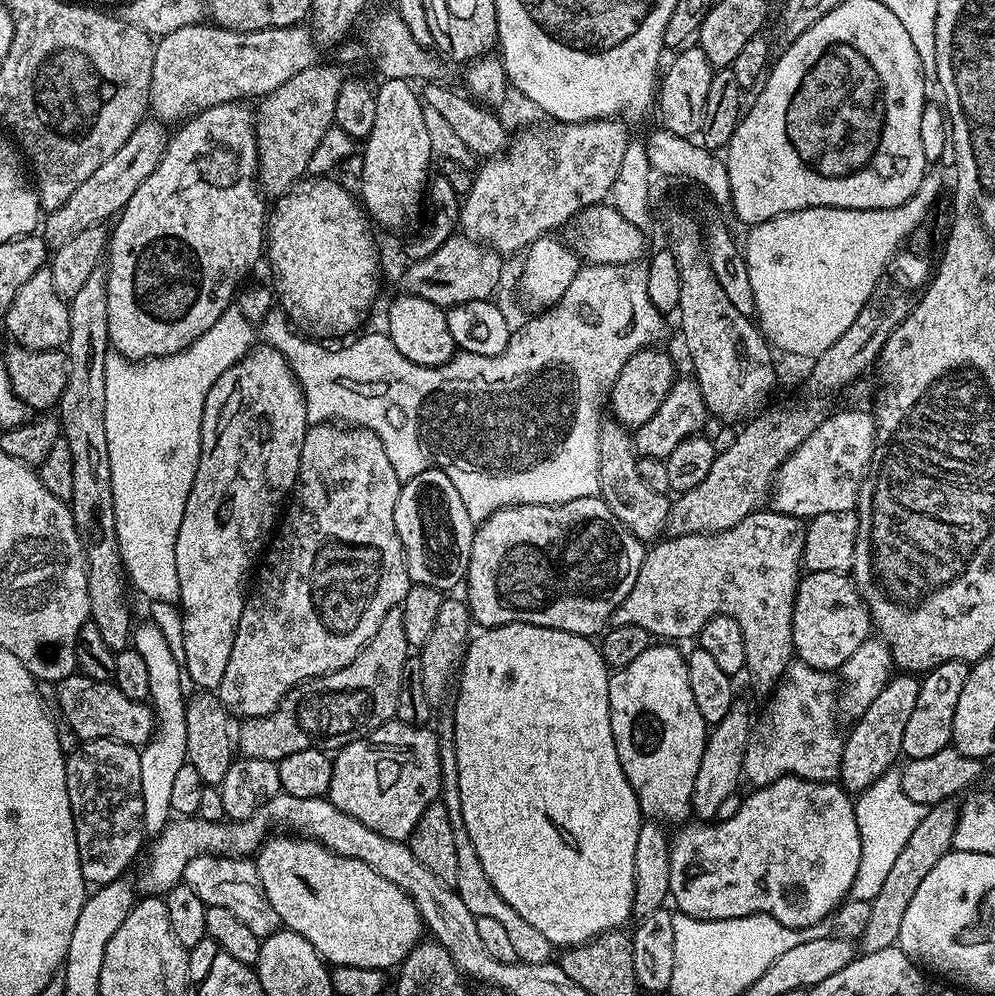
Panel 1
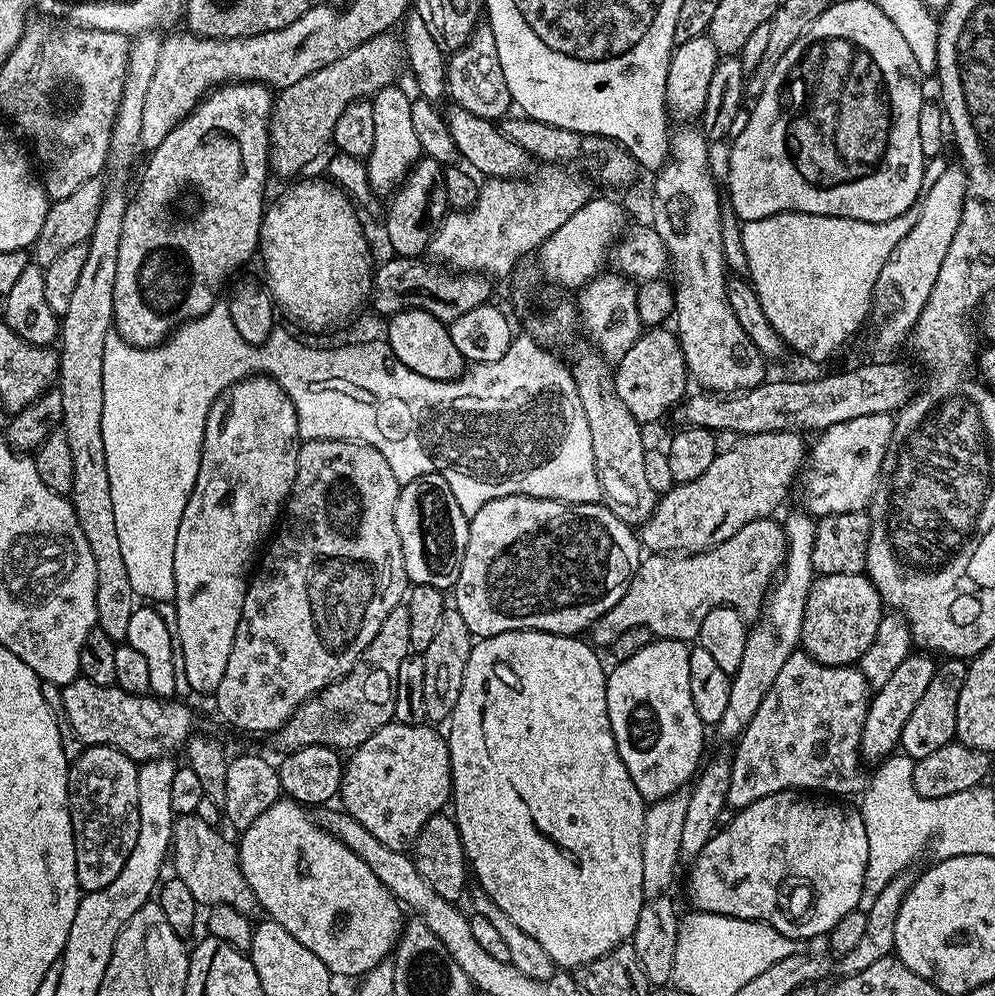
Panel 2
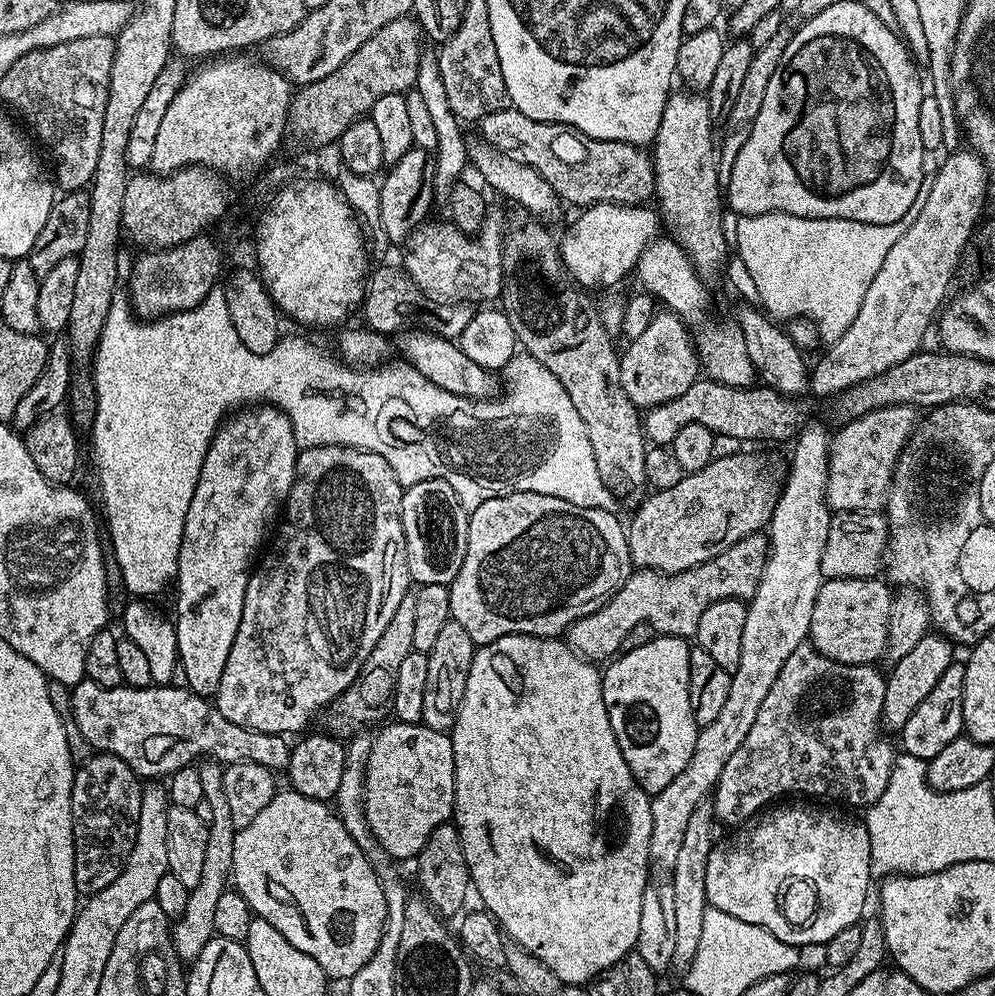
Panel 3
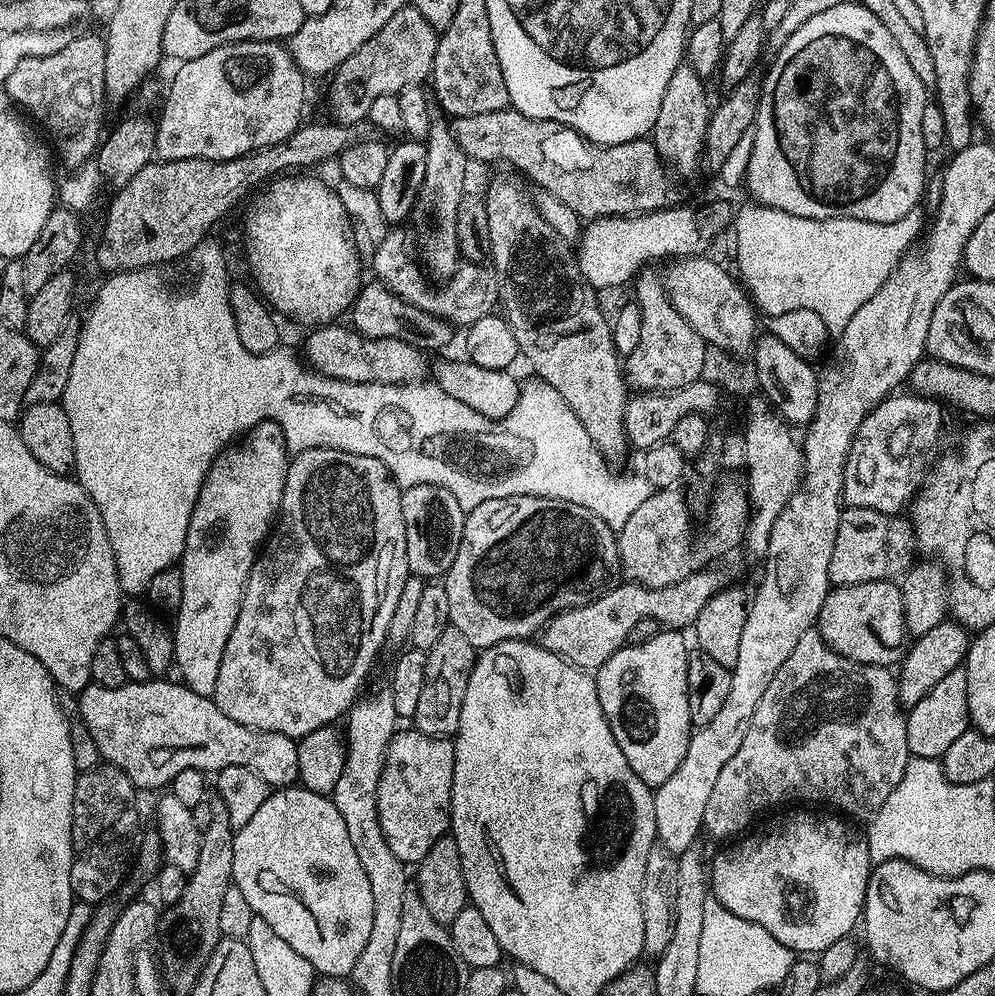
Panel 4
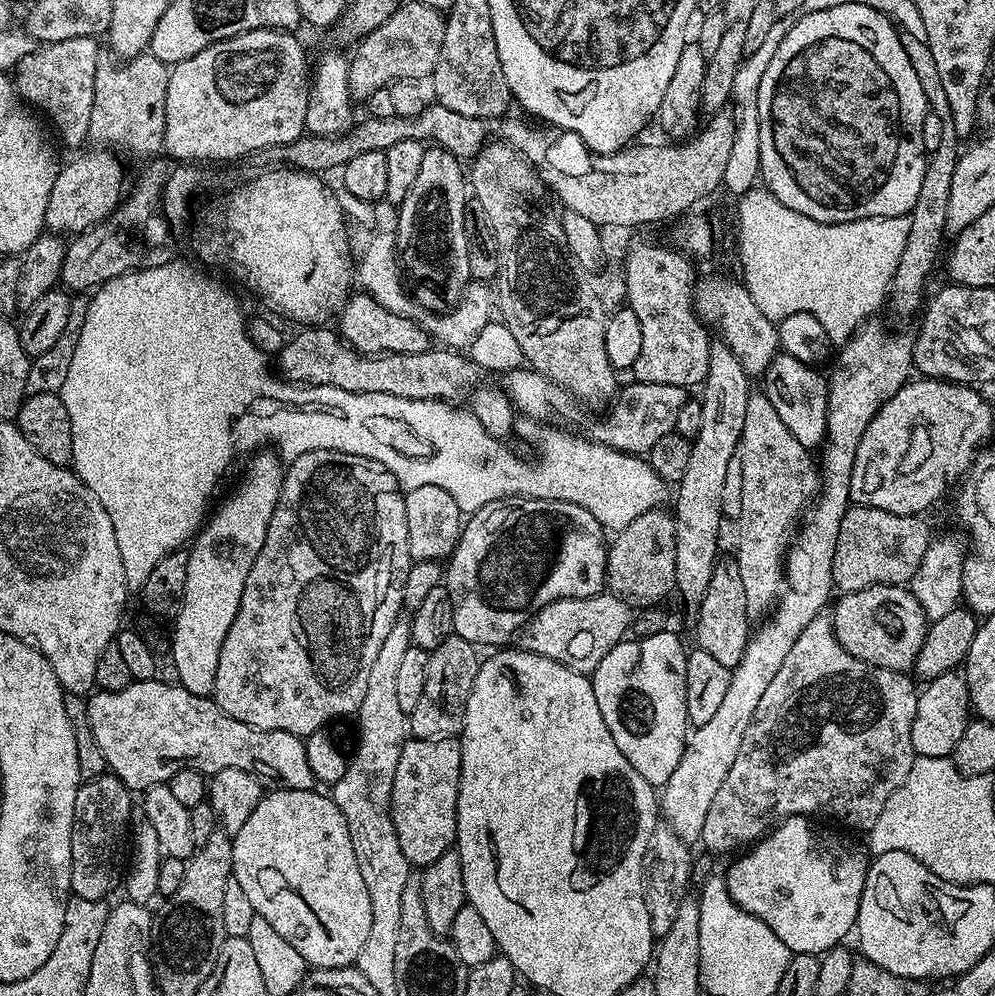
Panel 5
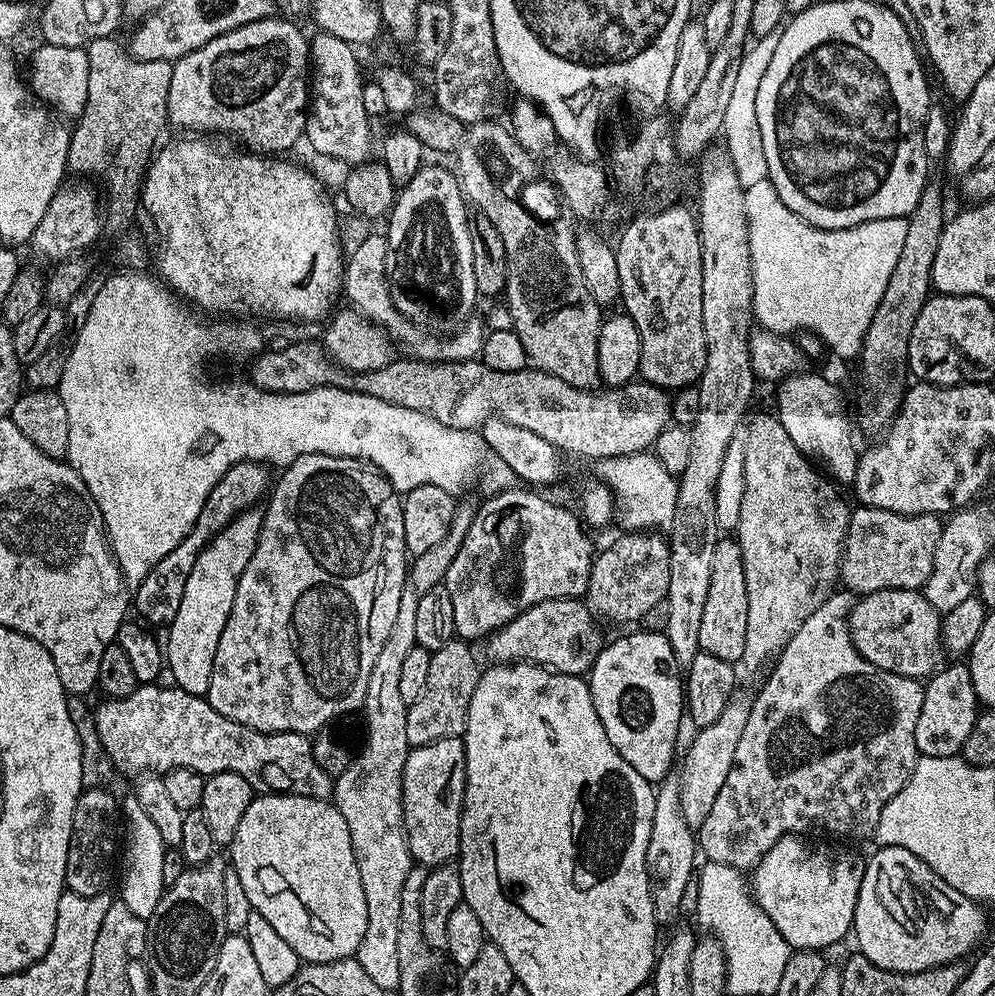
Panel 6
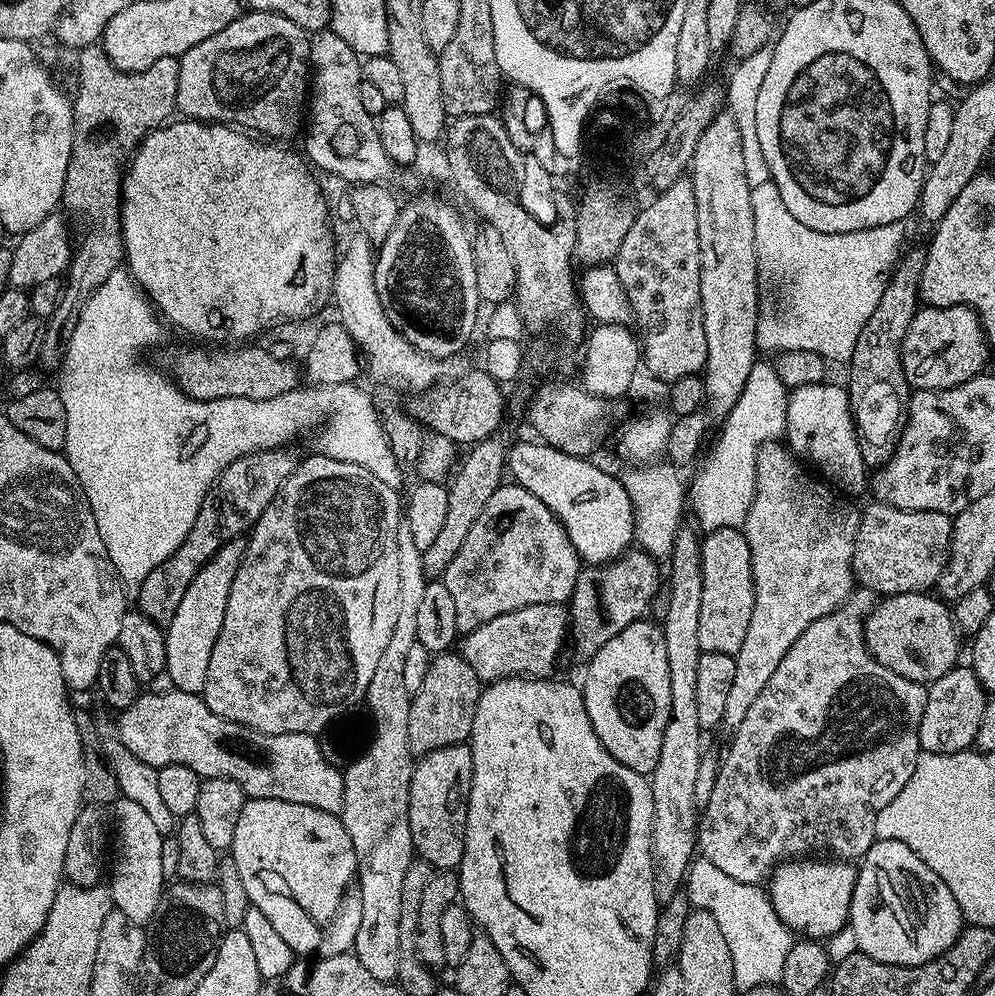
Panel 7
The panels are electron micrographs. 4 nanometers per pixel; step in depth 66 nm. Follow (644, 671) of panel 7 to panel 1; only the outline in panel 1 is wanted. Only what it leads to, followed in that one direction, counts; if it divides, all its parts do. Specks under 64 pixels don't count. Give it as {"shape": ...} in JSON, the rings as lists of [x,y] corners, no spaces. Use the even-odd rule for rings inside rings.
{"shape":[[[668,642],[653,643],[634,662],[630,662],[625,668],[615,669],[608,677],[610,726],[614,742],[618,746],[618,758],[638,798],[641,813],[656,822],[689,819],[694,780],[698,775],[698,766],[702,762],[703,748],[710,731],[702,714],[698,714],[694,693],[690,691],[685,653],[680,653],[676,648],[679,647]]]}

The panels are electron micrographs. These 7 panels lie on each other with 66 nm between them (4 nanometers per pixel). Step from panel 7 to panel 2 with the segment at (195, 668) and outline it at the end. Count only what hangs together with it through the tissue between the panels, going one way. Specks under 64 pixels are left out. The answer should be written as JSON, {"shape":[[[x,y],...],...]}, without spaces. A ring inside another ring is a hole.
{"shape":[[[257,374],[247,380],[237,380],[217,398],[206,418],[198,478],[186,502],[186,510],[182,510],[182,522],[174,542],[174,636],[182,657],[183,683],[185,680],[196,692],[214,694],[218,690],[218,682],[222,682],[222,674],[226,674],[226,662],[230,662],[234,634],[242,618],[250,573],[262,545],[277,527],[282,509],[292,493],[301,443],[294,402],[290,402],[282,386],[271,376]]]}

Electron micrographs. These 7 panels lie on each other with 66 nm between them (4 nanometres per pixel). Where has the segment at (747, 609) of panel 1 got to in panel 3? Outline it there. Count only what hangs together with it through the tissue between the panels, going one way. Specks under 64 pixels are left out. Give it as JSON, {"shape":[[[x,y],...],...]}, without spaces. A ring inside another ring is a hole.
{"shape":[[[757,534],[742,538],[742,542],[734,542],[730,550],[685,572],[665,574],[655,572],[653,568],[636,568],[626,578],[618,594],[606,602],[606,606],[594,614],[586,614],[586,618],[578,618],[569,626],[566,643],[585,660],[601,662],[620,652],[622,638],[630,633],[636,623],[649,623],[657,634],[665,636],[695,637],[698,621],[702,619],[706,606],[719,600],[747,602],[752,599],[767,561],[768,537]]]}

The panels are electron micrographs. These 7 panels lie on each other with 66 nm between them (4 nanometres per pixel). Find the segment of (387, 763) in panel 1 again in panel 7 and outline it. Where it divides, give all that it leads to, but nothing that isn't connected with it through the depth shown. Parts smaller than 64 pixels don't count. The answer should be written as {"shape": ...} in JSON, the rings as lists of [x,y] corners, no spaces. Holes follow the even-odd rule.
{"shape":[[[467,743],[451,744],[442,750],[419,757],[412,769],[410,782],[410,834],[412,847],[419,859],[430,862],[436,870],[459,869],[464,853],[464,835],[466,834],[466,814],[472,785],[472,749]]]}

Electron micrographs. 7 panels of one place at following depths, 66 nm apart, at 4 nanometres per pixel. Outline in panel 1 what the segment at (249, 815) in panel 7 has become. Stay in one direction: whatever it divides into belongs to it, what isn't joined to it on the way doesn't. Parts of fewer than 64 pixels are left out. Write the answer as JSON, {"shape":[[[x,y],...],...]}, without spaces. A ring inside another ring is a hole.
{"shape":[[[272,834],[265,839],[259,852],[255,853],[254,863],[262,890],[266,890],[266,898],[270,898],[270,906],[274,906],[281,925],[289,932],[302,934],[325,962],[338,968],[354,966],[389,970],[403,964],[410,950],[422,940],[422,921],[411,898],[398,890],[394,882],[386,882],[382,874],[374,874],[366,862],[358,862],[358,858],[334,854],[316,840],[297,838],[292,834],[280,835],[284,836]]]}

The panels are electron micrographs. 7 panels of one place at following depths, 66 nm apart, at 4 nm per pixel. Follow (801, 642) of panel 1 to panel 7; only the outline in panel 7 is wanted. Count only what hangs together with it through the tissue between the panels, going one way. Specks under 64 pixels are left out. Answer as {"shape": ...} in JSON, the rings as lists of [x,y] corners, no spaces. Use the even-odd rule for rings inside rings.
{"shape":[[[928,592],[884,596],[864,622],[864,641],[874,659],[894,670],[894,674],[925,686],[961,663],[962,633],[956,626],[953,609],[943,599],[933,596]]]}

